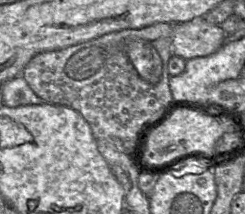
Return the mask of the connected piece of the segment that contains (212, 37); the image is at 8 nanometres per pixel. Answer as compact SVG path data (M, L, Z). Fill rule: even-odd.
M204 17L177 23L173 28L173 55L185 60L211 55L223 46L224 33L219 25L208 23Z

